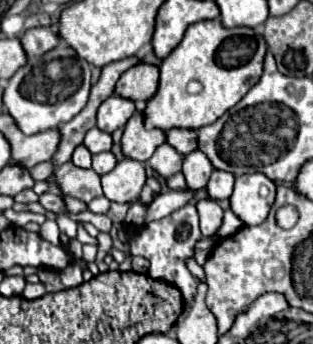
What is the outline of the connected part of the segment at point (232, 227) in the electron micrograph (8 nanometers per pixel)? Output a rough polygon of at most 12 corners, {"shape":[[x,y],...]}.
{"shape":[[227,209],[223,213],[221,237],[237,233],[243,223]]}

